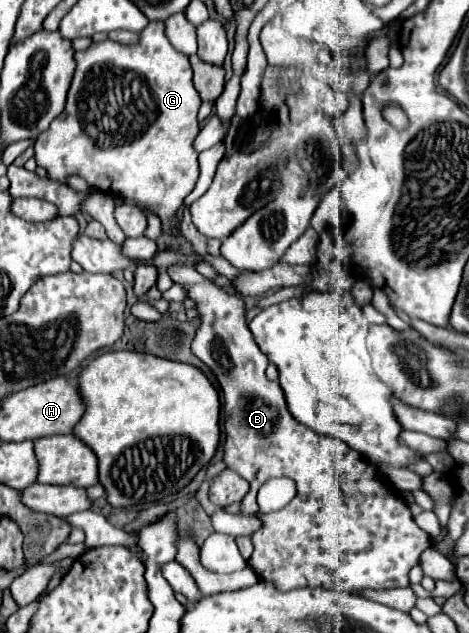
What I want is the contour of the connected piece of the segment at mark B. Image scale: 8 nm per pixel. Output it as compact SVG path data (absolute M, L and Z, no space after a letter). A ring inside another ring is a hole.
M191 264L169 266L167 274L173 278L173 282L185 286L189 298L197 302L201 326L191 348L193 354L211 368L223 390L223 410L227 416L223 460L227 468L239 472L251 486L241 502L239 512L245 516L257 516L261 520L261 528L251 534L253 554L247 560L249 568L253 568L261 580L269 580L269 584L281 588L281 592L305 586L343 592L409 586L409 570L419 564L419 556L433 542L431 536L415 524L413 514L399 492L383 476L379 476L379 468L369 464L365 456L337 438L321 436L311 428L305 428L291 416L279 382L271 382L265 376L269 360L257 348L251 330L247 328L245 306L239 296L223 292L211 280L195 272ZM275 476L291 478L297 484L297 496L285 508L261 514L257 504L257 490L263 486L263 482Z

